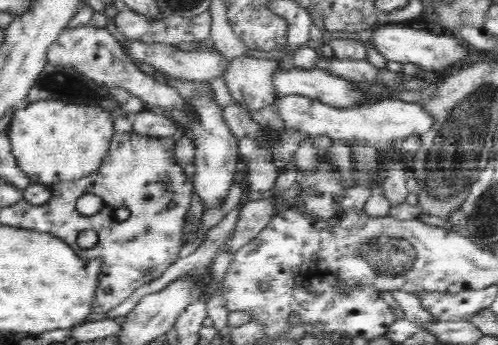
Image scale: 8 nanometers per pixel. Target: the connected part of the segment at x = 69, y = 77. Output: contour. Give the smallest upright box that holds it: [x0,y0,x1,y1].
[26,62,135,123]

